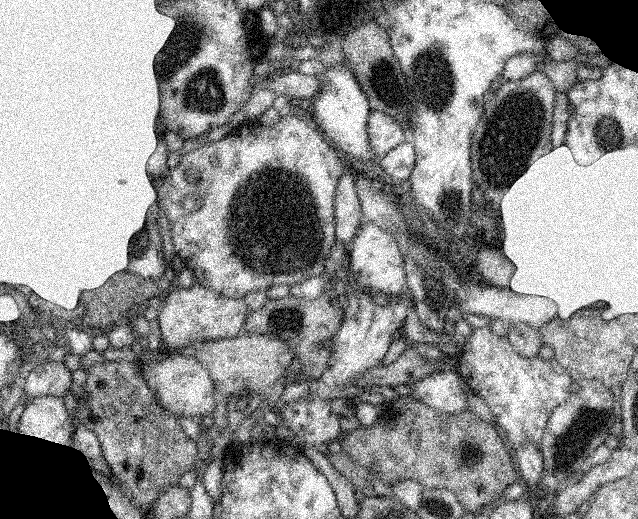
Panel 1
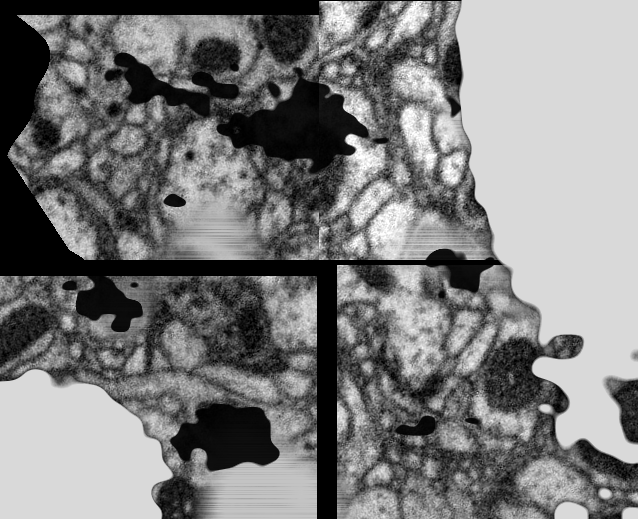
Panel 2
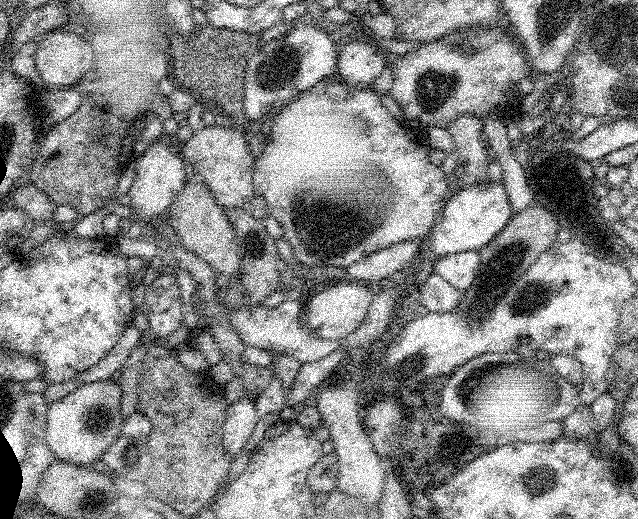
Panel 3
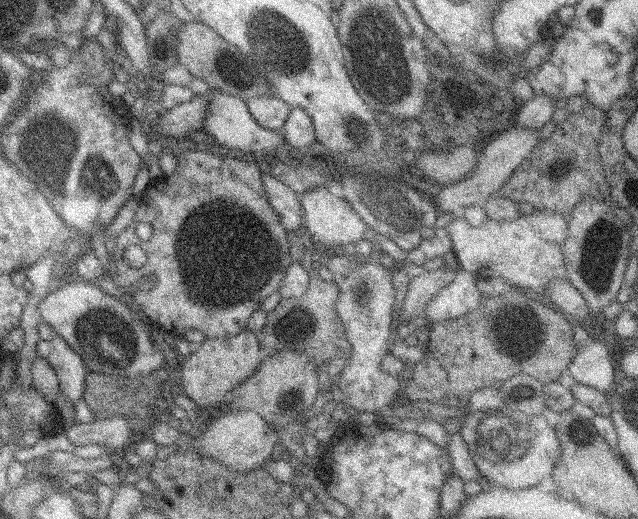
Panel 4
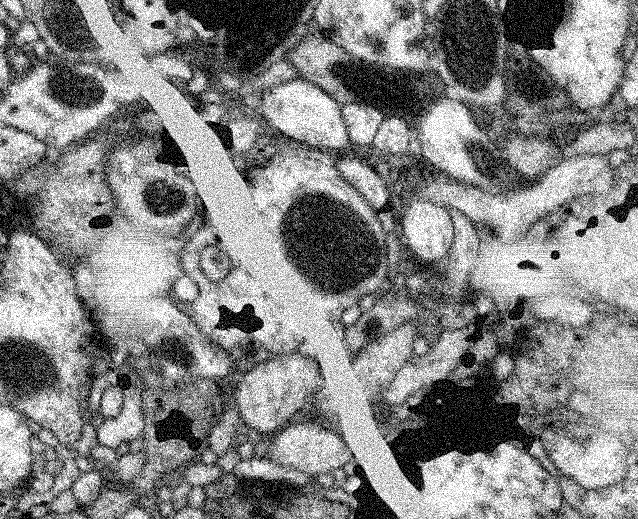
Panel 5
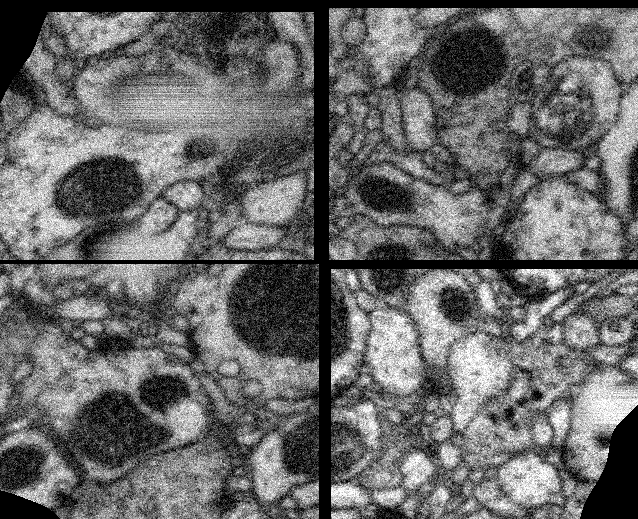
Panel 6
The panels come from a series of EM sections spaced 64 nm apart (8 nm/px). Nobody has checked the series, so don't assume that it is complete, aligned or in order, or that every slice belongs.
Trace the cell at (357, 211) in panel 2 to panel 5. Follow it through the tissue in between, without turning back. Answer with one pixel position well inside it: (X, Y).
(359, 174)

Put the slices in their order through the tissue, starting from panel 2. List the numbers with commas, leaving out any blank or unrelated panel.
2, 6, 4, 1, 3, 5

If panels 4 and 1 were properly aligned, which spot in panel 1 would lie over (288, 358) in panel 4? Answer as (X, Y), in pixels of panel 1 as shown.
(263, 346)

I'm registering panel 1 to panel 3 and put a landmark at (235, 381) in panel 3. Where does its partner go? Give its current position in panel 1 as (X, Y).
(405, 385)

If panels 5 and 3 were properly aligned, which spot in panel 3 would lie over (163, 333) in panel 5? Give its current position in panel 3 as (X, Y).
(297, 60)

